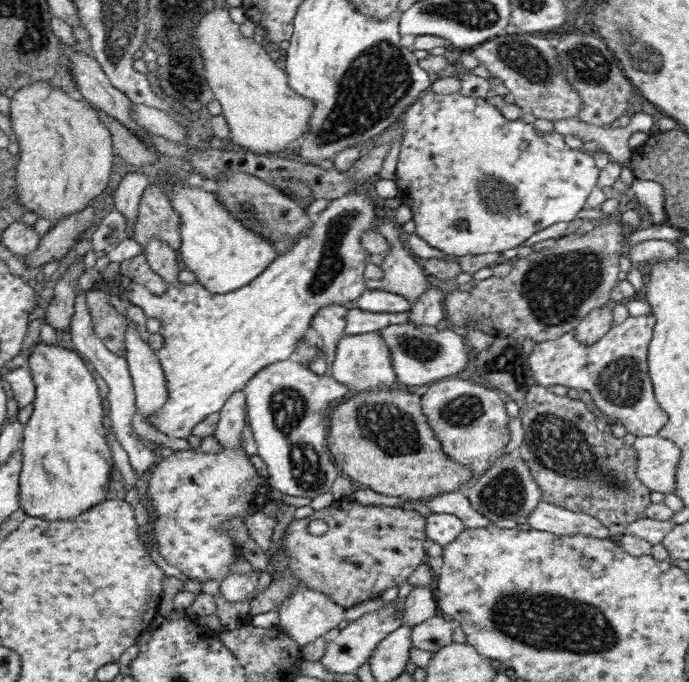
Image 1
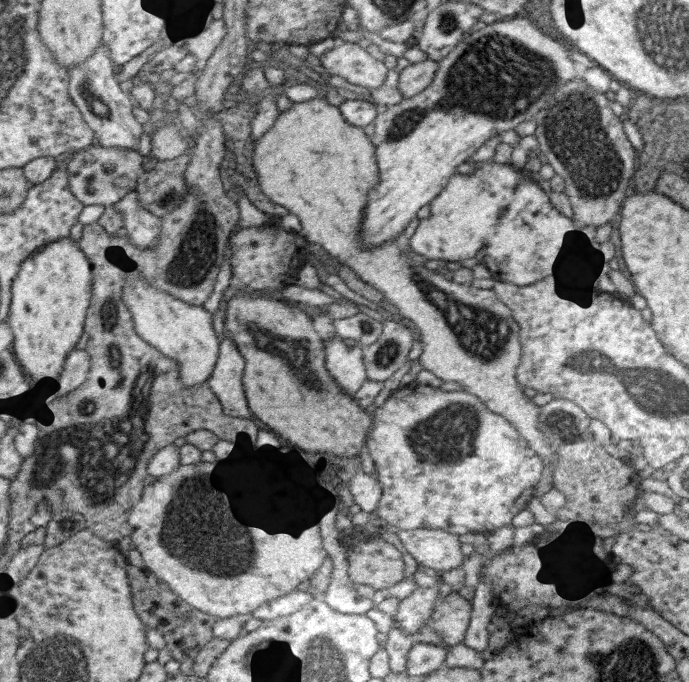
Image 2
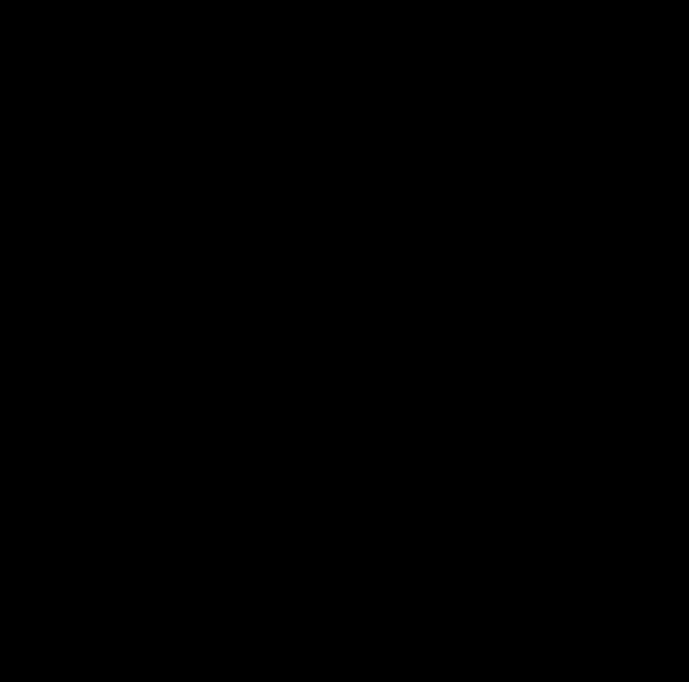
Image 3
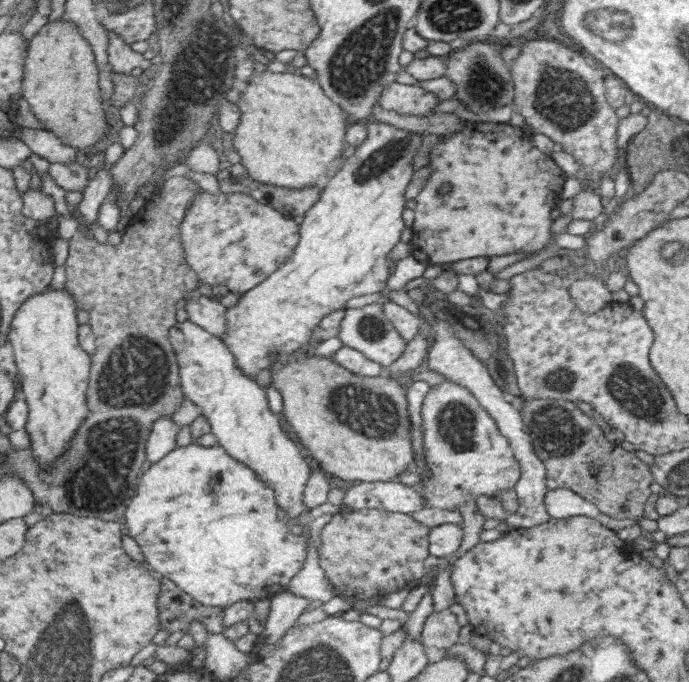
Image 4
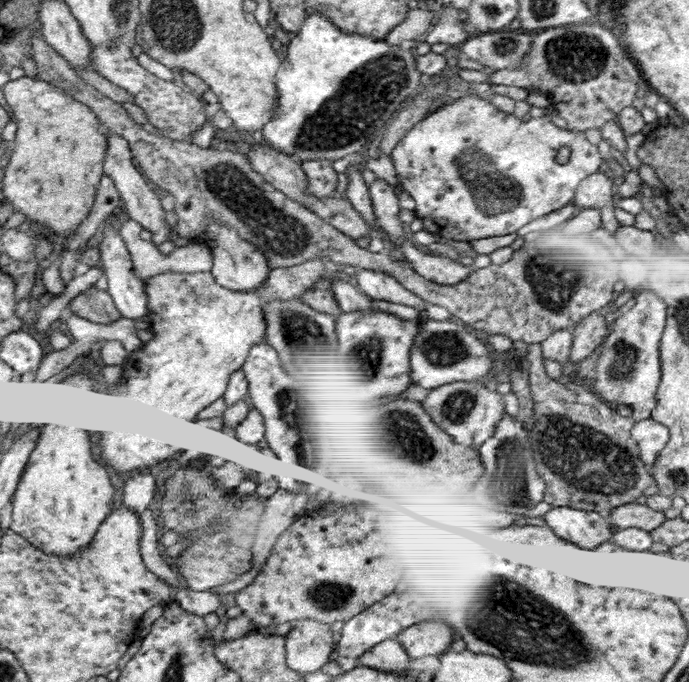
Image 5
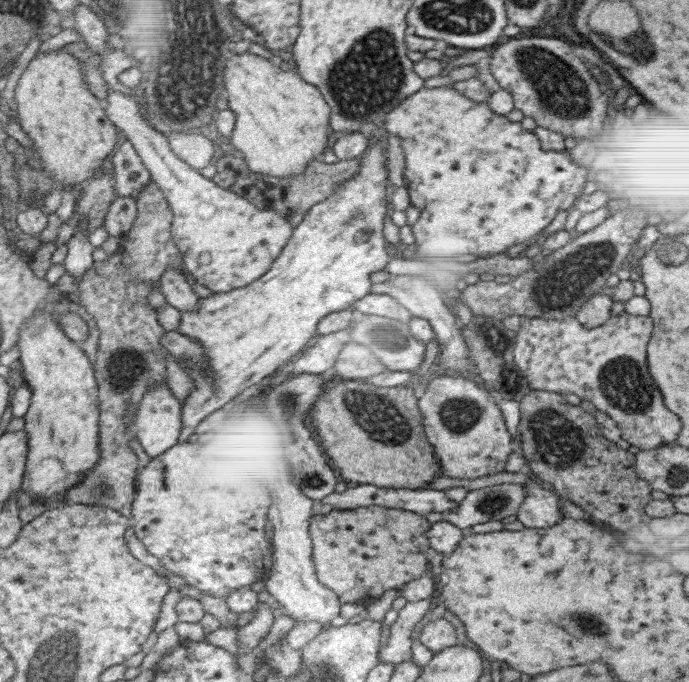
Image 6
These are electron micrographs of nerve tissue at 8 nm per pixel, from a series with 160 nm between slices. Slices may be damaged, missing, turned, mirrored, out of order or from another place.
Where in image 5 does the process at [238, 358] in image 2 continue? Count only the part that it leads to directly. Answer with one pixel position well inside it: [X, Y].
[142, 205]

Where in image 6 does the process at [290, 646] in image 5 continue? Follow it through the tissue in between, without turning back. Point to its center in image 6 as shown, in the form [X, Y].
[295, 583]

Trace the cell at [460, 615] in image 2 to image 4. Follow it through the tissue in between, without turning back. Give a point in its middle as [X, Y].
[443, 630]

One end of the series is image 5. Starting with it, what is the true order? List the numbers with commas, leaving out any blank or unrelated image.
5, 1, 6, 4, 2

